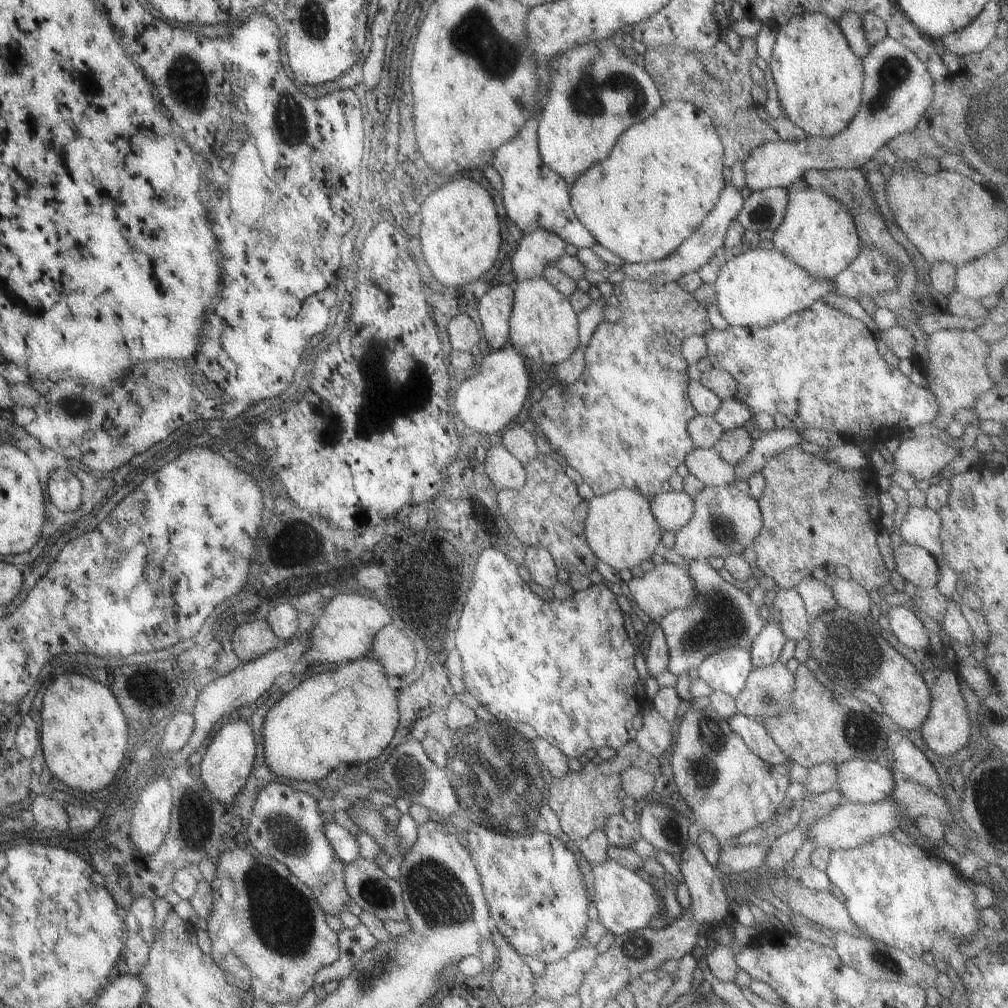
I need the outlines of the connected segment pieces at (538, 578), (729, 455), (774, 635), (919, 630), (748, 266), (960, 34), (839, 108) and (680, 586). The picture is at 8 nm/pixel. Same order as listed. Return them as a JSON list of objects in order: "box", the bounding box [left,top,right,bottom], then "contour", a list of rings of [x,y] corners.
[{"box":[523,546,558,588],"contour":[[[527,546],[523,549],[523,565],[530,574],[530,580],[543,588],[553,588],[553,584],[557,581],[555,574],[558,568],[549,556],[549,552],[539,546]]]},{"box":[712,427,753,466],"contour":[[[743,427],[735,428],[735,430],[723,431],[712,449],[719,455],[721,460],[731,466],[736,466],[737,462],[741,462],[747,456],[753,441]]]},{"box":[750,620,787,667],"contour":[[[771,620],[759,630],[750,643],[750,662],[753,667],[774,664],[787,638]]]},{"box":[885,606,928,651],"contour":[[[889,606],[885,616],[893,636],[899,643],[915,651],[927,648],[928,632],[906,606]]]},{"box":[712,248,837,329],"contour":[[[773,248],[749,249],[737,256],[727,255],[712,284],[714,304],[723,320],[729,326],[756,329],[774,325],[789,314],[806,309],[819,298],[837,294],[832,280],[821,280],[807,274]]]},{"box":[940,1,1000,56],"contour":[[[989,1],[983,10],[961,30],[946,34],[940,38],[945,50],[955,56],[965,56],[983,50],[993,40],[997,20],[1000,18],[999,6]]]},{"box":[767,12,862,137],"contour":[[[818,12],[793,14],[777,29],[767,63],[779,106],[807,137],[833,137],[851,122],[860,103],[862,59],[849,50],[836,22]]]},{"box":[628,561,695,624],"contour":[[[663,561],[654,565],[649,572],[643,576],[633,577],[628,581],[630,599],[635,602],[638,613],[648,621],[659,624],[661,618],[670,610],[675,608],[689,608],[695,600],[695,588],[687,574],[686,564],[677,565]]]}]

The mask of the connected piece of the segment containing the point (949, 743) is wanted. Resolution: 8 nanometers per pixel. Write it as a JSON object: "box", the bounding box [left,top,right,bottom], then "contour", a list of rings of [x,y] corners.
{"box":[919,671,972,756],"contour":[[[944,671],[933,680],[933,686],[928,689],[930,702],[929,713],[925,721],[919,726],[923,742],[929,750],[938,756],[954,756],[969,742],[972,726],[968,720],[966,704],[959,692],[955,672]]]}

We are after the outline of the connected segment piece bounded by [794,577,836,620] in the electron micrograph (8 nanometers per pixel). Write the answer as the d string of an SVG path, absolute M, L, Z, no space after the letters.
M808 577L800 581L794 588L801 598L809 620L818 613L832 610L836 606L830 588L827 588L824 582Z

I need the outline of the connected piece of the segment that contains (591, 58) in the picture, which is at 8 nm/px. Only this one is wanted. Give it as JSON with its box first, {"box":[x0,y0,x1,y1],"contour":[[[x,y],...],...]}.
{"box":[536,38,661,187],"contour":[[[610,38],[599,42],[587,42],[583,46],[571,46],[547,61],[547,89],[545,106],[537,117],[536,140],[539,158],[553,172],[558,174],[568,187],[583,174],[589,166],[603,160],[613,148],[617,136],[635,122],[651,116],[659,106],[661,99],[653,81],[644,68],[639,67],[623,54]]]}

